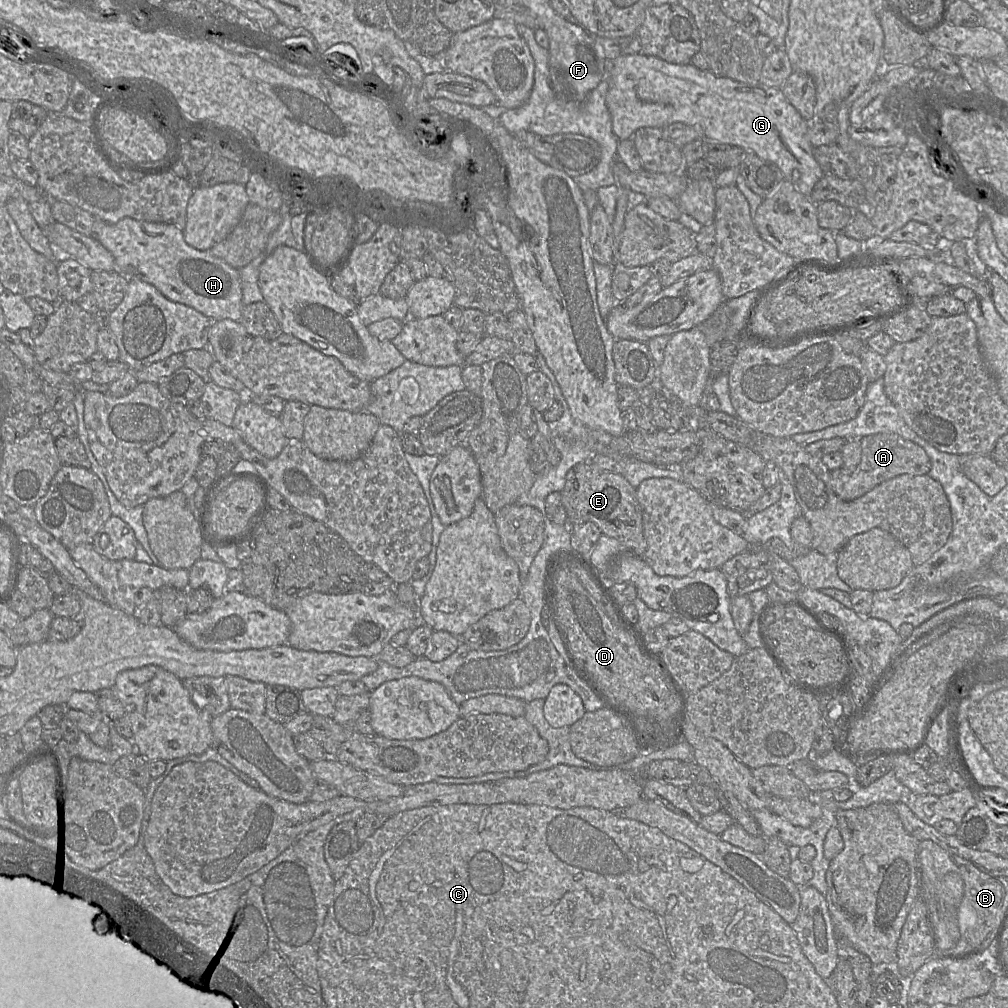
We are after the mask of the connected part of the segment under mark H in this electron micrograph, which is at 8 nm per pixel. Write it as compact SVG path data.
M128 217L117 223L96 219L92 235L113 255L115 271L118 273L129 279L139 279L155 286L169 300L190 306L209 319L239 321L243 308L239 269L213 256L209 250L198 250L188 245L183 230L176 225L139 221Z

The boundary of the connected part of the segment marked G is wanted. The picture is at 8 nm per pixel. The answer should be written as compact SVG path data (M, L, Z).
M641 53L621 54L608 61L608 79L606 106L612 120L612 131L618 140L631 139L640 128L664 128L673 123L683 123L697 129L706 141L735 145L773 162L780 168L785 180L791 182L807 198L824 175L808 140L809 122L787 101L780 88L750 86L729 78L717 77L710 70L699 70L691 63L672 64Z

